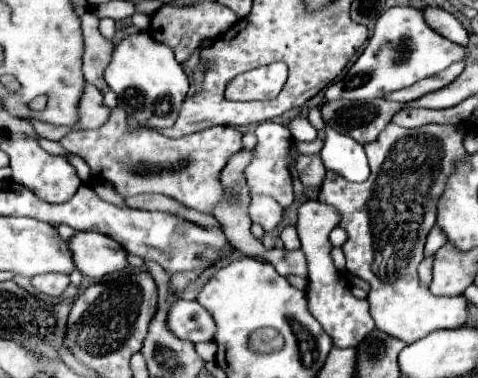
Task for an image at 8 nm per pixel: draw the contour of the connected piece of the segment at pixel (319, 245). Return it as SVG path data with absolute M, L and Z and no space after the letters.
M308 200L298 208L296 230L308 260L308 288L306 288L308 310L322 324L324 332L332 338L334 346L350 348L350 346L358 346L374 330L374 320L368 312L368 300L354 298L350 292L348 278L344 278L342 272L334 268L330 256L332 244L328 240L328 234L338 226L338 222L340 222L340 214L336 212L334 206L324 204L320 200Z

